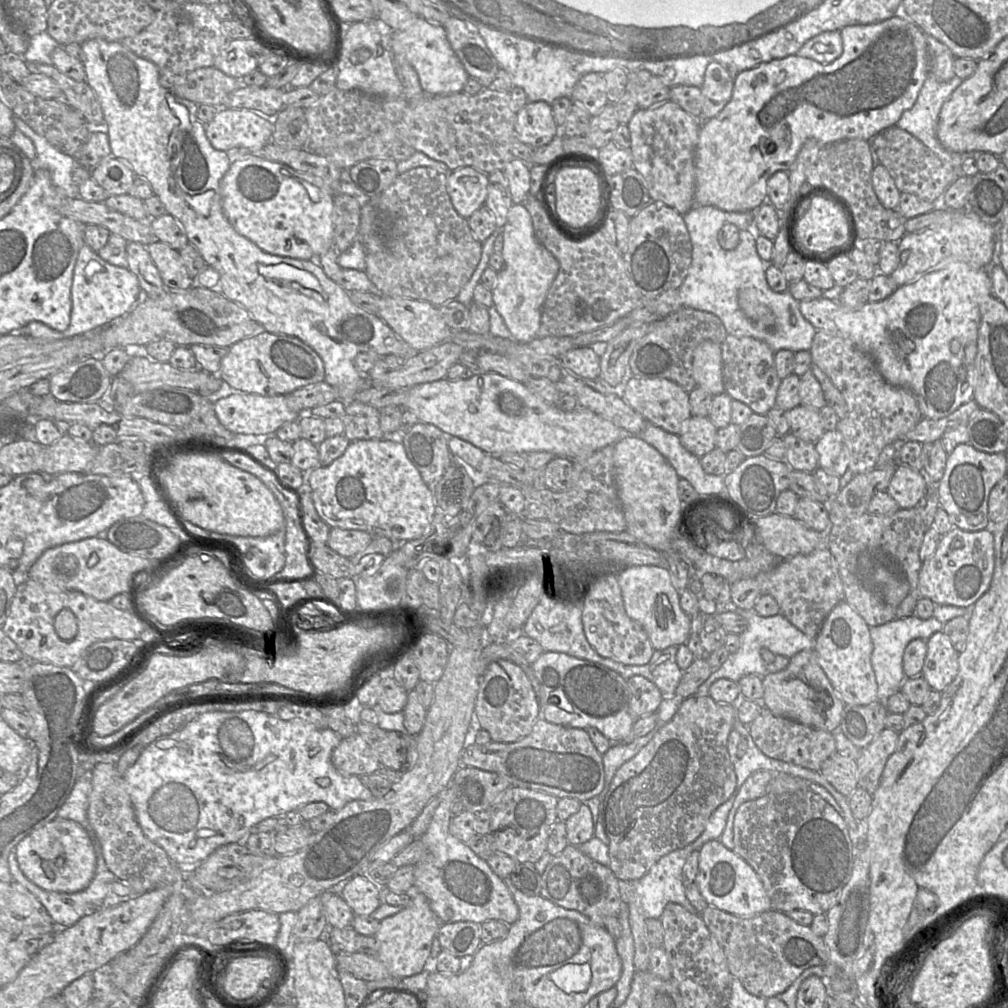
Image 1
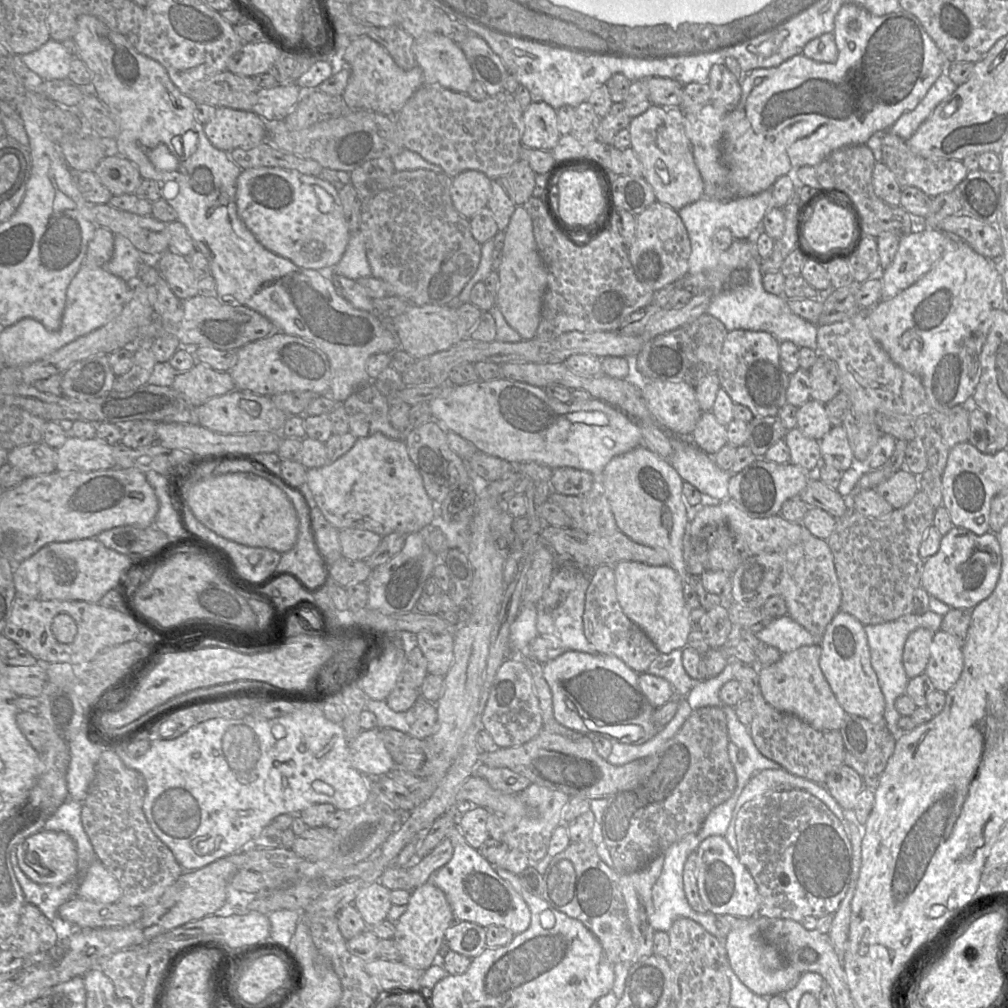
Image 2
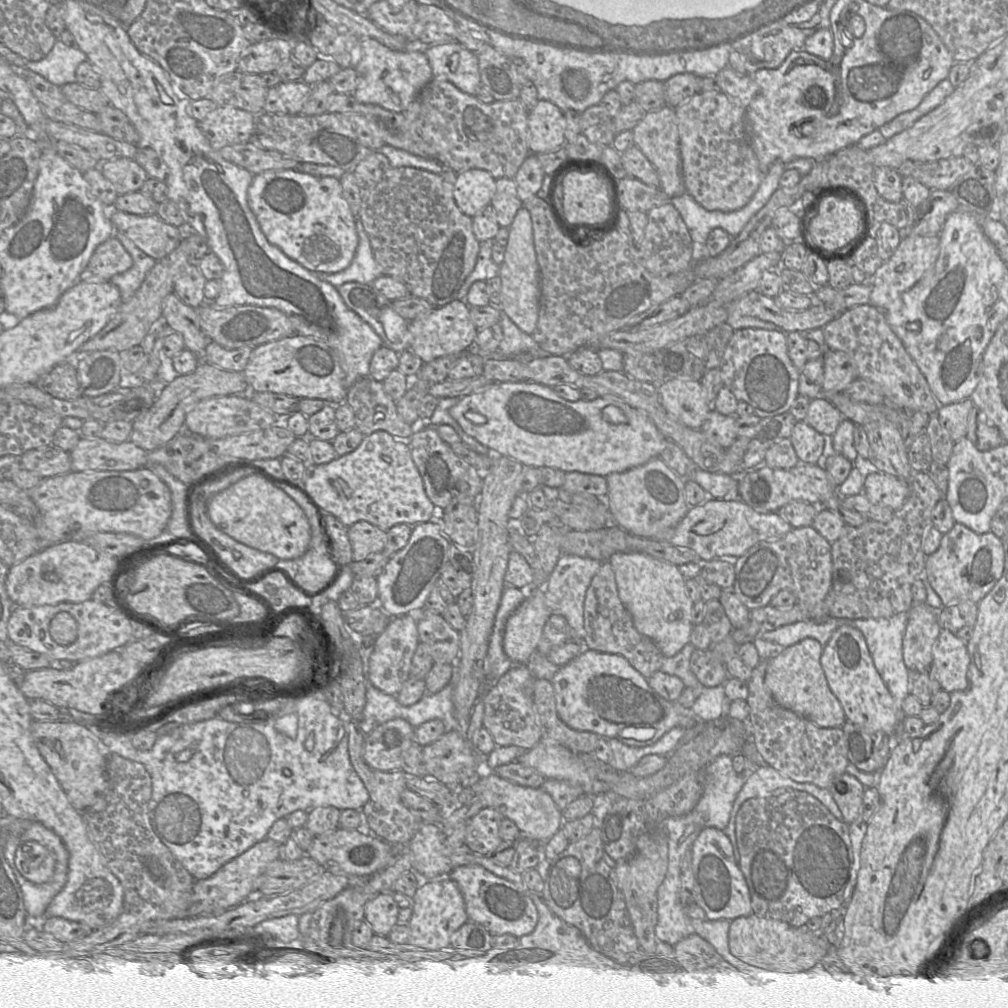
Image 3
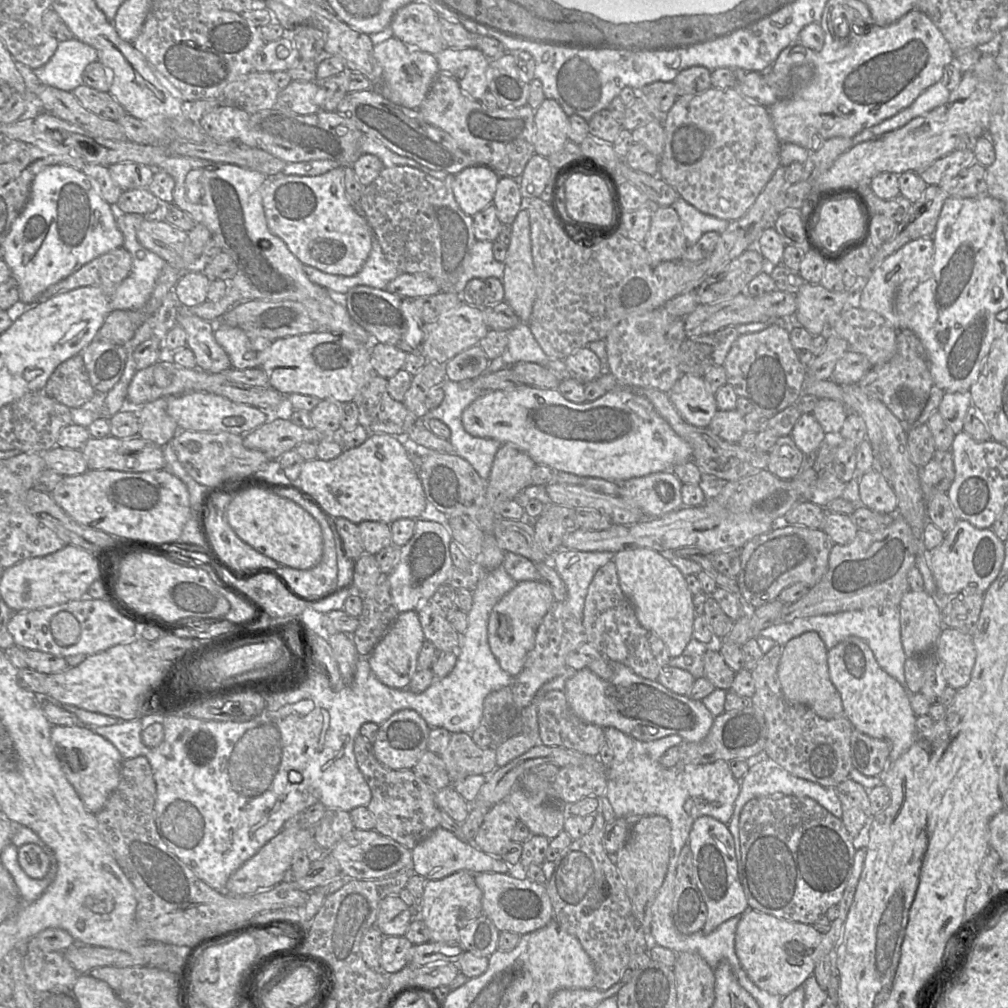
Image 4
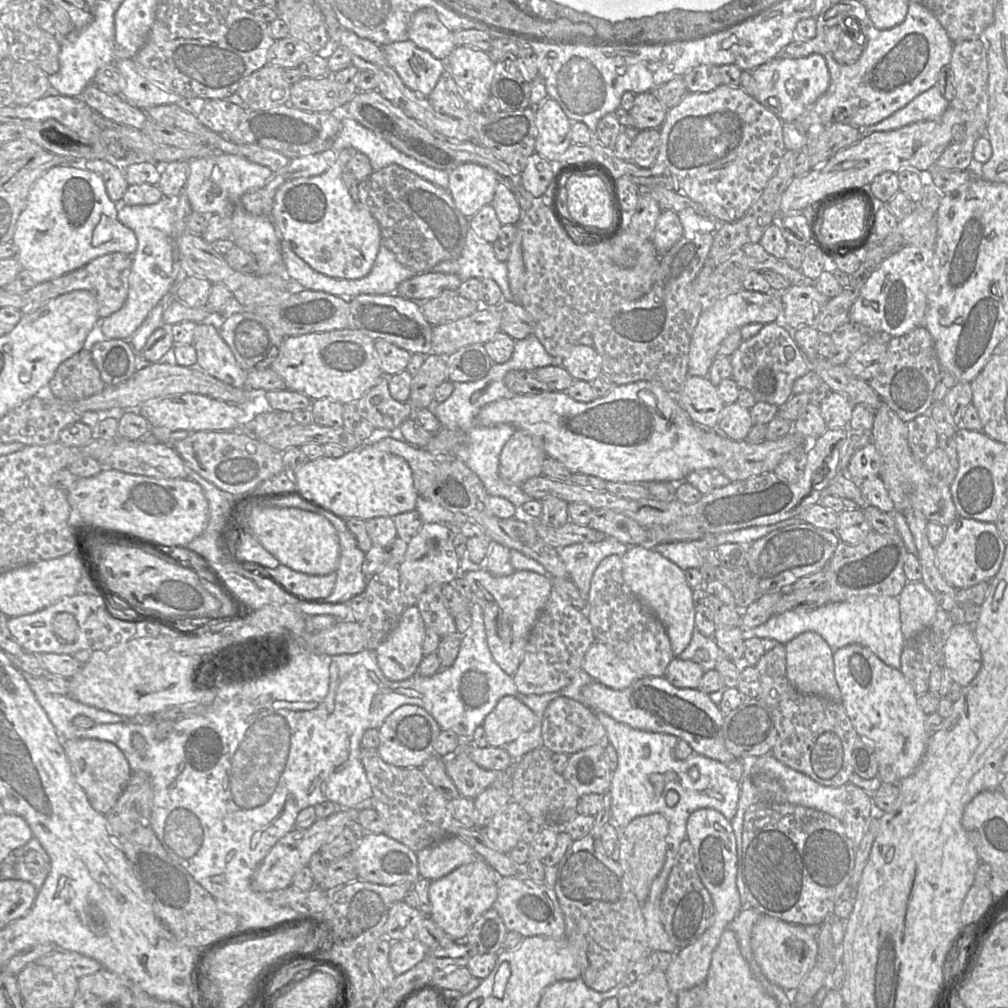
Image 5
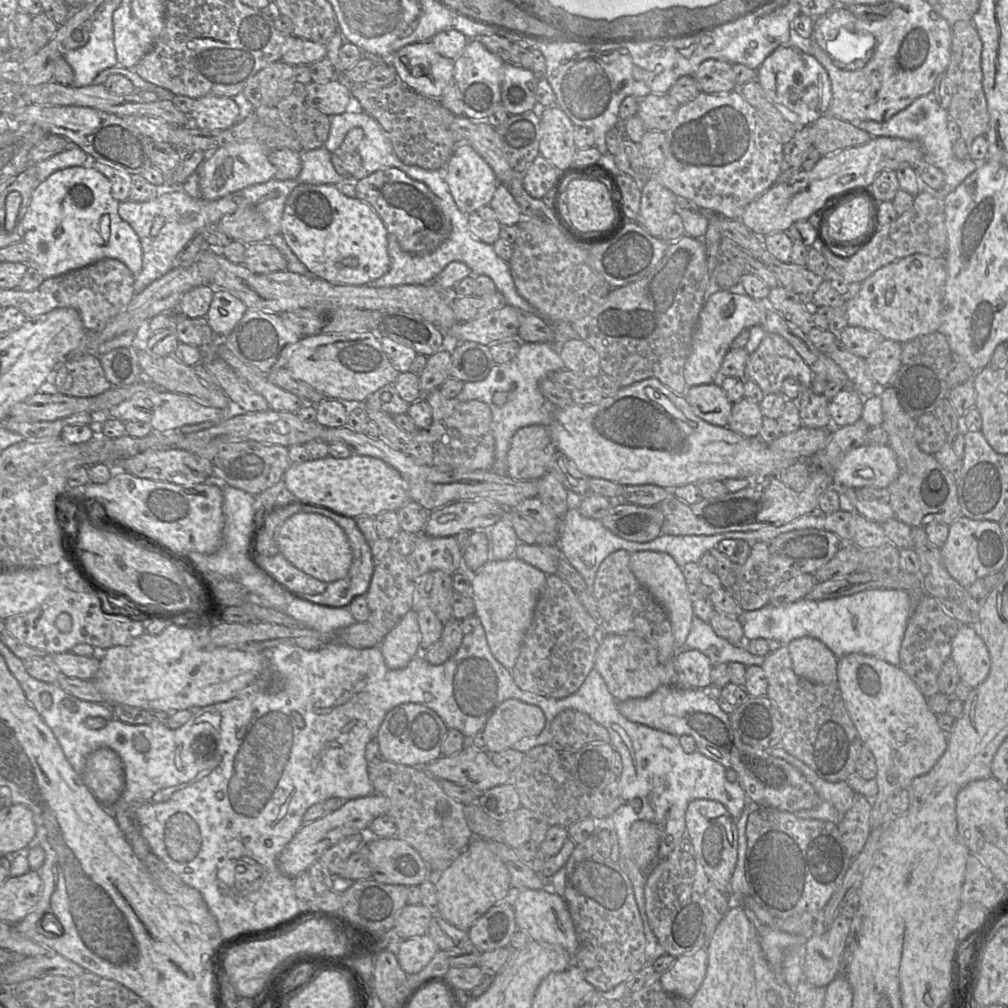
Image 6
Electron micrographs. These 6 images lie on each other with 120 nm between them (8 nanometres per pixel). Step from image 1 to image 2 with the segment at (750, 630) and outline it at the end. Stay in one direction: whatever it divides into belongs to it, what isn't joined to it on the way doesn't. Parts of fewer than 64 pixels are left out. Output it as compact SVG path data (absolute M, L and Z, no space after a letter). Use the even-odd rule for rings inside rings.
M789 615L773 619L763 630L755 633L755 636L782 654L803 646L820 645L819 638L814 637ZM729 661L726 667L723 669L721 673L719 673L714 678L696 681L690 692L685 696L692 710L705 707L705 706L719 706L722 707L722 702L719 698L719 691L721 687L728 681L734 679L735 672L740 668L743 664L739 661Z

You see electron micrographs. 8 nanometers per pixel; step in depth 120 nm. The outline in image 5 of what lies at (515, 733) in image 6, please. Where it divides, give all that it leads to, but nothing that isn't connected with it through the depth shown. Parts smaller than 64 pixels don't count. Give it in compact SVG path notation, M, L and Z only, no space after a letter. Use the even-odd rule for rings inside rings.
M515 696L502 697L481 726L488 746L504 747L531 730L536 723L533 711Z

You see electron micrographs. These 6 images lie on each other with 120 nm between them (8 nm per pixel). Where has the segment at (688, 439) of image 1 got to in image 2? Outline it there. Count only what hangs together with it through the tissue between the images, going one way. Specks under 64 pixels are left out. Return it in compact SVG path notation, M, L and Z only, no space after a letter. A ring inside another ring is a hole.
M711 410L701 413L693 432L685 438L710 456L728 443L726 426L719 423Z

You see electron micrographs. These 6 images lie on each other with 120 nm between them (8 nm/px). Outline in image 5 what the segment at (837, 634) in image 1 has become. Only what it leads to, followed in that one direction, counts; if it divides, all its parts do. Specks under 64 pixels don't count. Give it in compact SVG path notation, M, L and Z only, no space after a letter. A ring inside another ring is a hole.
M850 644L833 653L834 675L841 692L841 703L860 737L873 745L878 761L878 777L882 783L899 784L918 768L931 734L926 731L927 715L917 701L917 694L903 673L885 664L869 648Z

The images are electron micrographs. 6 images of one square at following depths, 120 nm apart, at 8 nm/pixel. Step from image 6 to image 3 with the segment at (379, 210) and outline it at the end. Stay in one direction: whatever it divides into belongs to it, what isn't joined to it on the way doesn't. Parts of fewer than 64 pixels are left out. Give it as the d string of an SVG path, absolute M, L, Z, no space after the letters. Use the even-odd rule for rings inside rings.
M391 167L387 172L385 172L382 179L376 186L362 190L362 201L359 217L361 218L363 227L370 240L374 258L382 268L382 275L391 276L401 280L408 287L410 295L418 298L423 298L434 307L442 307L449 304L453 300L456 300L458 291L475 267L479 253L480 242L476 239L473 233L473 218L461 212L453 197L453 190L456 179L457 173L451 169L446 169L440 174L435 174L414 167Z

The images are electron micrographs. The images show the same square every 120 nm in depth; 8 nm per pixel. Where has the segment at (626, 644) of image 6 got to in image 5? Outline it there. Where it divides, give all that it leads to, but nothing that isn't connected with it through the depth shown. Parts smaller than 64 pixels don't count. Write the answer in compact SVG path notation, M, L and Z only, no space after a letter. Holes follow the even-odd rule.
M595 641L589 647L581 668L593 680L614 690L625 689L635 680L644 677L633 671L611 647L600 641Z

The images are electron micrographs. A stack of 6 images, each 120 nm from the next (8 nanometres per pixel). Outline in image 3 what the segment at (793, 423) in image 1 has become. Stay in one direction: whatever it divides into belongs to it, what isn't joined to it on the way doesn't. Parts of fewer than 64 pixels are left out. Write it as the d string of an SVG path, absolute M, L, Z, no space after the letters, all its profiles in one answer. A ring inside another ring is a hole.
M824 396L810 400L805 422L822 435L833 435L844 419L841 412Z

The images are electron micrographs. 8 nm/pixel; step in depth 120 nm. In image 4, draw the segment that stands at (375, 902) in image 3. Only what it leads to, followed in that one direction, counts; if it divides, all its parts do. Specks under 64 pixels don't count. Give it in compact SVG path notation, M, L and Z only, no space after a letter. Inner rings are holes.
M398 895L381 900L375 925L384 936L404 936L411 921L409 906Z

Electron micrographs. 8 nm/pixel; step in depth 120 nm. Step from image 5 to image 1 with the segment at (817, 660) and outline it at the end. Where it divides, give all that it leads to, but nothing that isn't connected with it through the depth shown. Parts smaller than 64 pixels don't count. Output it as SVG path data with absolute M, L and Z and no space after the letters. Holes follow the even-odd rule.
M813 650L801 651L790 658L789 665L762 678L764 695L761 704L774 715L785 717L816 730L832 732L839 729L845 704L834 691L817 663Z

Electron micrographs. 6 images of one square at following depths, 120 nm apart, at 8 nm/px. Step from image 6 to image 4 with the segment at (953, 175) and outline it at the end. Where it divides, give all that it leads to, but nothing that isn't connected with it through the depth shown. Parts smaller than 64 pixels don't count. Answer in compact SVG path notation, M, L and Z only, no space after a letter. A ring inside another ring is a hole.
M940 81L923 91L918 98L907 108L896 115L885 119L881 123L866 128L878 137L890 131L903 127L912 119L924 115L933 109L945 104L950 96L950 91Z

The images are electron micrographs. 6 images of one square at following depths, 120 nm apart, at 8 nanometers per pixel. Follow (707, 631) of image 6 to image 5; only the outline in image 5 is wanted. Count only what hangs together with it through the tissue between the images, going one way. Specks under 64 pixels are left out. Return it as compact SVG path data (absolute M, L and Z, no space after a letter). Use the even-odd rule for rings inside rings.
M696 627L693 629L689 644L678 657L698 663L704 672L715 669L716 664L726 658L713 636L703 636Z

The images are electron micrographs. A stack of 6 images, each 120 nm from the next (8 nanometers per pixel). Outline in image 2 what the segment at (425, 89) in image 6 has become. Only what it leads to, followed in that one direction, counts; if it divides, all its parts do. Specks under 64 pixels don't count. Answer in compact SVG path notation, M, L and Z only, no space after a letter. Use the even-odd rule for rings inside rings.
M366 35L350 39L344 51L344 61L351 75L342 98L350 109L367 109L386 116L396 116L414 92L424 84L424 74L418 65L410 70L400 68L379 43Z

